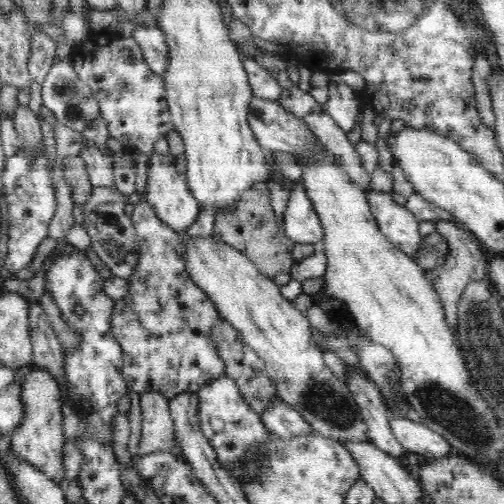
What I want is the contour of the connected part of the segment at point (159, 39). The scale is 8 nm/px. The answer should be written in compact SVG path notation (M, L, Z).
M135 24L133 38L141 47L143 57L148 66L157 75L164 77L168 68L168 47L165 35L157 26Z

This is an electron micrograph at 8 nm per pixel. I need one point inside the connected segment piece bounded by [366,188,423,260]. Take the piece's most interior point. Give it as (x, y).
(399, 225)

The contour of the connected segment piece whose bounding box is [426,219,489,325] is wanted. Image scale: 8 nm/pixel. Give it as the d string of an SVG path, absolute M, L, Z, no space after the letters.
M455 219L452 221L439 220L436 223L436 233L446 238L446 241L448 241L449 252L442 266L426 270L428 281L432 283L434 291L438 293L438 297L440 297L440 301L442 301L446 321L450 322L451 325L456 323L458 300L460 300L462 292L464 292L466 286L474 284L476 280L486 278L489 269L487 263L489 256L484 252L480 243L474 238L467 226L465 226L465 228L460 228L456 225L454 220Z

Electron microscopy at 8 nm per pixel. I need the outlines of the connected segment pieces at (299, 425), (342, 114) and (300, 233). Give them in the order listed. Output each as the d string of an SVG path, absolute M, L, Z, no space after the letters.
M279 397L268 404L264 414L260 414L266 429L273 435L280 438L292 438L292 436L304 436L312 434L315 430L312 425L295 409L286 404Z
M332 83L328 85L328 100L323 106L323 109L342 129L344 132L351 131L357 122L357 116L359 114L360 102L357 100L357 92L351 89L350 86L344 85L344 83Z
M301 184L290 185L290 197L283 214L283 230L288 238L303 245L320 247L324 240L322 221Z

